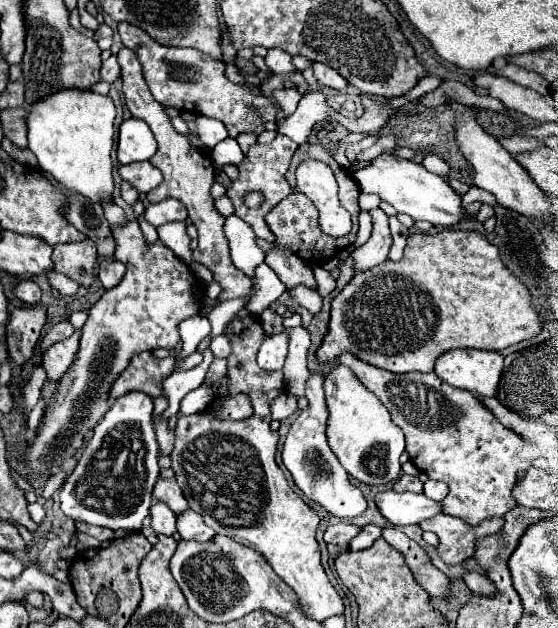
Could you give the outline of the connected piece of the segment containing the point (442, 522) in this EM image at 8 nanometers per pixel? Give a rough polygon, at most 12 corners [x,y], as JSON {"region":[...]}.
{"region":[[443,513],[419,523],[439,537],[449,565],[473,557],[475,539],[497,533],[503,519],[469,527]]}

